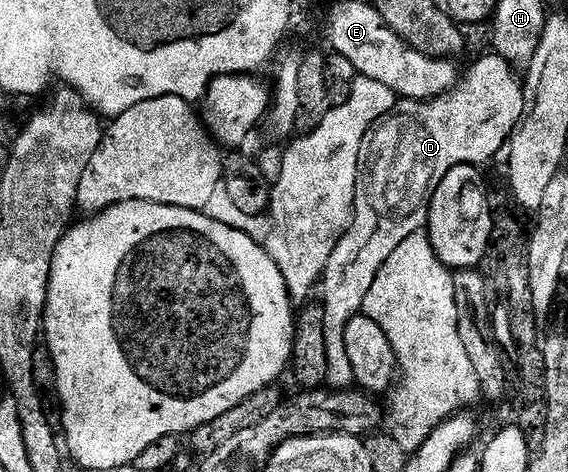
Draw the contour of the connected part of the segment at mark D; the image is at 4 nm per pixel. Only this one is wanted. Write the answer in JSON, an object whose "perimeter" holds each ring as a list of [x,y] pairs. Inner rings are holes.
{"perimeter":[[[488,52],[479,58],[468,70],[461,85],[441,98],[429,102],[396,101],[395,106],[383,118],[378,118],[369,128],[361,144],[357,164],[357,192],[355,193],[355,215],[351,226],[341,236],[333,256],[329,256],[327,267],[321,279],[321,305],[325,312],[325,353],[329,359],[326,385],[334,390],[349,390],[355,386],[353,363],[349,361],[349,351],[345,349],[345,332],[349,320],[363,313],[365,296],[373,288],[373,280],[381,272],[385,260],[397,252],[401,240],[420,233],[426,227],[433,192],[437,184],[445,180],[445,175],[458,166],[482,167],[483,162],[495,158],[499,149],[508,145],[509,139],[519,126],[523,113],[527,111],[525,82],[512,66],[499,54]]]}

